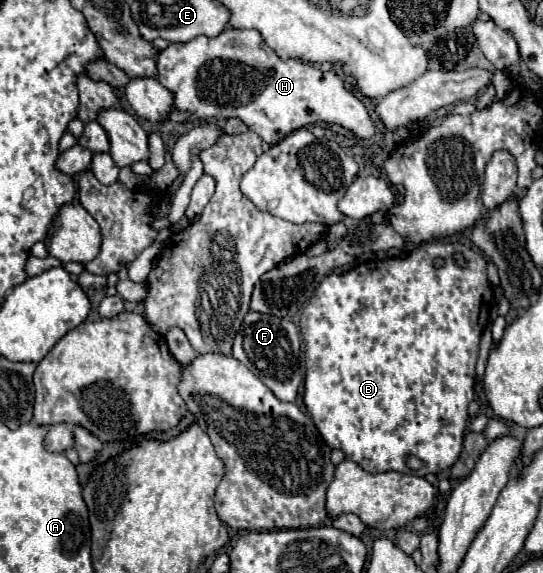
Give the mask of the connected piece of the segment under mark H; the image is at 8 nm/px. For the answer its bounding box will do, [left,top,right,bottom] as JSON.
[158,28,374,144]

